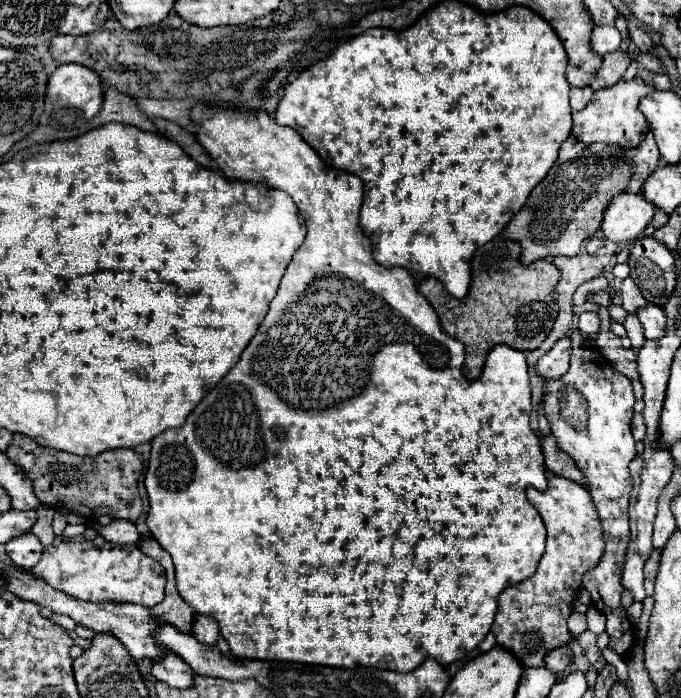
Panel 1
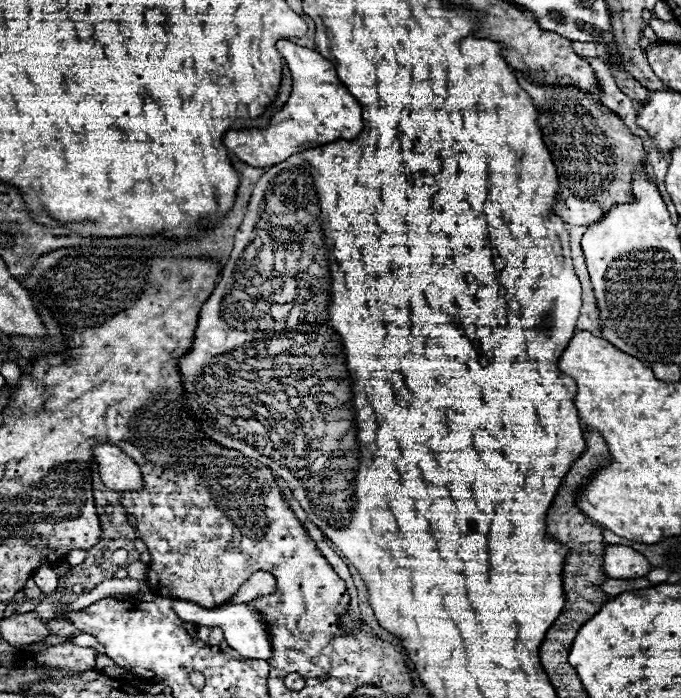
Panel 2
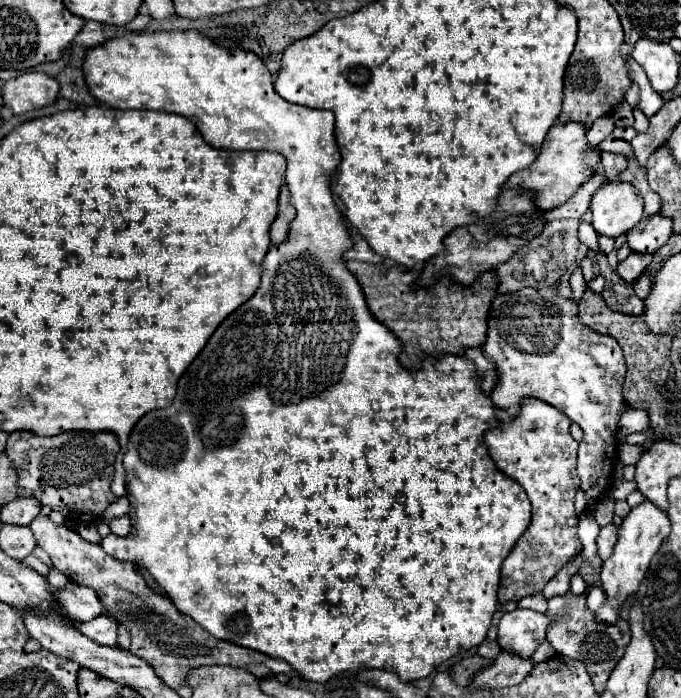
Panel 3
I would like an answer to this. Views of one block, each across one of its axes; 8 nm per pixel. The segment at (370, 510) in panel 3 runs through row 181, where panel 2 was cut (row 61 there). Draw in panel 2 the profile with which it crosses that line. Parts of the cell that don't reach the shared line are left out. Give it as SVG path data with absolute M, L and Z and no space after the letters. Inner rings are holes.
M288 40L278 42L278 52L286 60L292 74L292 94L288 102L268 120L264 128L228 130L224 134L224 146L238 160L256 168L280 164L280 160L286 160L304 148L314 148L334 140L354 140L362 130L362 108L348 88L338 80L336 68L330 60L326 60L316 50Z

